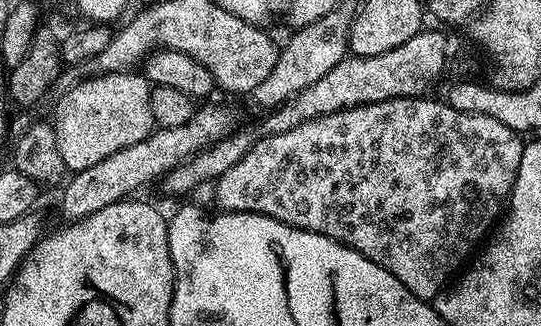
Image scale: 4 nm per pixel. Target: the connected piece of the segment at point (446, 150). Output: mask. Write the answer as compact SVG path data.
M427 95L398 97L381 103L358 105L352 109L342 109L336 113L306 121L281 135L261 139L261 143L253 146L249 155L245 155L245 159L238 160L233 167L229 167L229 171L225 171L225 175L221 175L218 181L214 182L213 189L215 189L215 201L219 204L218 208L228 213L260 213L286 225L292 225L310 233L320 233L329 239L339 241L342 245L348 245L350 249L365 255L365 259L385 267L389 275L401 279L401 283L405 283L405 287L413 291L413 295L417 295L422 301L434 302L435 296L444 292L445 286L456 276L457 270L464 264L462 261L467 256L468 258L472 256L471 248L475 244L478 246L488 236L487 228L491 224L492 226L496 224L501 210L508 204L511 188L517 179L517 167L521 167L525 141L520 134L505 127L505 123L497 123L497 119L489 115L453 111L453 107L449 107L446 100L430 101L429 98L430 96Z

